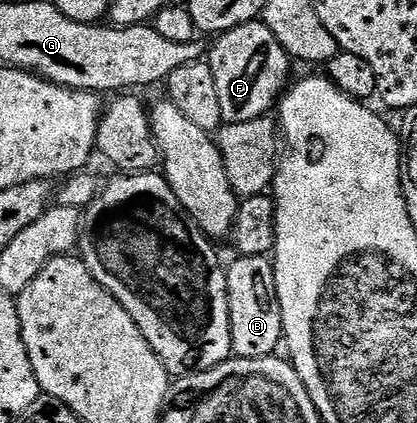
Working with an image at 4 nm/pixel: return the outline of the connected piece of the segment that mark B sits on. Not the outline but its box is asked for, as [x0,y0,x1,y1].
[226,255,284,359]

